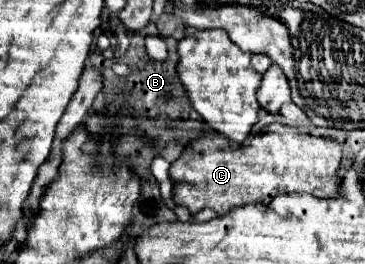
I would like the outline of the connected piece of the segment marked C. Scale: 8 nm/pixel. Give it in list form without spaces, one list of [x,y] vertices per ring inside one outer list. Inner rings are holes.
[[[281,127],[281,131],[261,133],[255,135],[251,143],[245,147],[230,147],[228,139],[216,135],[203,135],[183,149],[181,157],[171,165],[169,175],[173,179],[173,201],[177,205],[187,205],[187,209],[195,215],[201,209],[209,207],[215,209],[219,215],[225,215],[233,207],[247,205],[247,203],[267,203],[277,193],[297,193],[305,191],[315,197],[335,197],[339,193],[341,177],[339,177],[339,163],[341,163],[341,145],[333,139],[313,137],[313,135],[299,135],[289,127]]]

